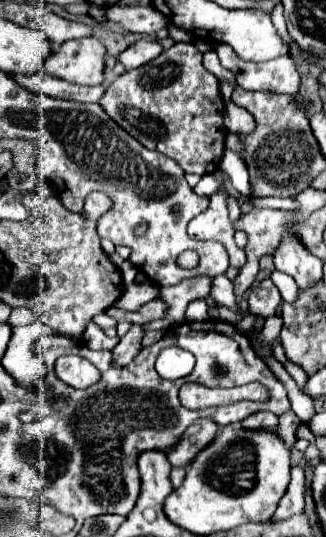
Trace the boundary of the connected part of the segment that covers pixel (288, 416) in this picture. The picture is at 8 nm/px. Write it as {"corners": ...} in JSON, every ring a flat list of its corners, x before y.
{"corners":[[286,411,280,415,280,425,278,425,278,433,284,437,286,445,292,447,294,445,294,433,296,433,296,427,300,425,300,419,296,417,294,411]]}

